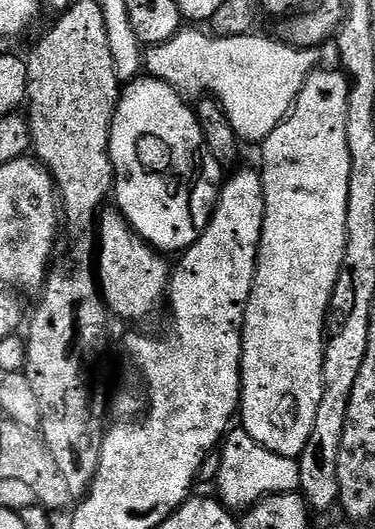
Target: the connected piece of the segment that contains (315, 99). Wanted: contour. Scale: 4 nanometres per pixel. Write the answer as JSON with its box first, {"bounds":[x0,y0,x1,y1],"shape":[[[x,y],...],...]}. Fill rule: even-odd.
{"bounds":[241,69,351,459],"shape":[[[316,69],[305,81],[301,93],[295,99],[291,114],[269,133],[269,137],[261,144],[263,163],[261,174],[263,177],[263,192],[265,193],[265,217],[263,218],[263,232],[259,242],[259,259],[255,263],[255,284],[249,297],[249,305],[245,309],[243,322],[243,397],[241,400],[242,430],[253,437],[265,449],[273,453],[281,453],[290,459],[298,459],[309,441],[309,433],[313,433],[313,421],[317,421],[317,405],[321,405],[323,392],[323,349],[325,346],[325,332],[329,327],[329,312],[333,289],[337,285],[337,277],[341,273],[341,261],[345,257],[347,234],[345,233],[345,213],[349,205],[349,141],[345,141],[345,117],[349,109],[349,89],[351,80],[342,70],[323,71]]]}

